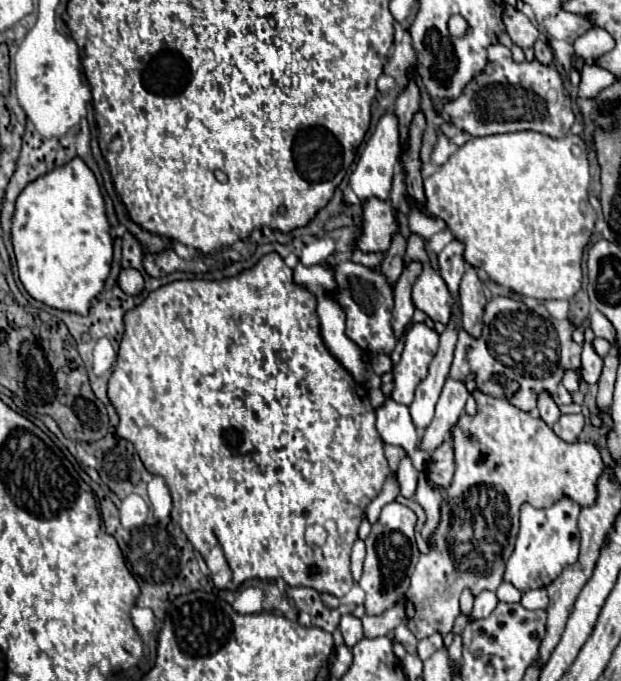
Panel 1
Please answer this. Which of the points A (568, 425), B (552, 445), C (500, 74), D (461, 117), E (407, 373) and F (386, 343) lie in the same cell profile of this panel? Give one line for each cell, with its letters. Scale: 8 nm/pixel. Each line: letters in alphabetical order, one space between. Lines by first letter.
A
B
C D
E
F

